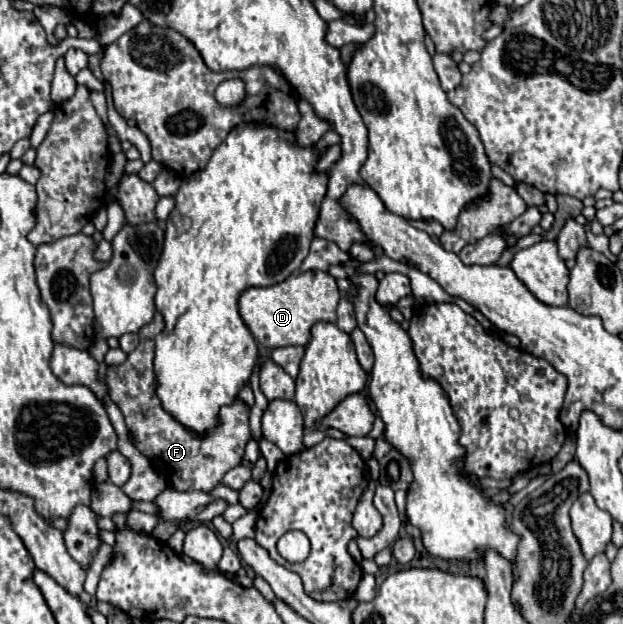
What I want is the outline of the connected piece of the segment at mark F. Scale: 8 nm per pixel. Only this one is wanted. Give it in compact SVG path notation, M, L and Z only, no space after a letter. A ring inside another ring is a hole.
M157 312L149 324L139 330L139 346L127 354L127 360L119 366L107 368L107 384L111 400L119 406L125 416L125 424L133 436L133 446L147 456L167 478L171 488L191 492L211 492L221 484L221 478L235 466L241 464L245 446L251 438L249 430L249 406L235 400L231 406L223 406L219 412L221 424L203 436L189 432L177 420L173 420L163 408L155 394L155 372L153 372L153 350L155 336L163 330L163 316Z

